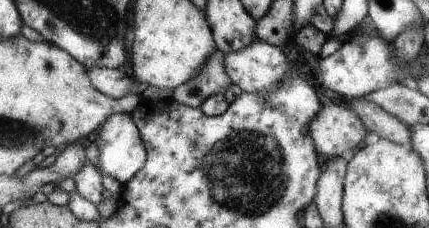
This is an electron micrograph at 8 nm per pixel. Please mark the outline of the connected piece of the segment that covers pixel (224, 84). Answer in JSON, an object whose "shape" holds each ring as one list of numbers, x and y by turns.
{"shape":[[217,49,208,58,206,65,200,68,200,73,196,74,192,81,184,82,184,85,174,88,169,98,172,102,198,108,206,98,225,93,231,85,232,80,224,70,224,54]]}

